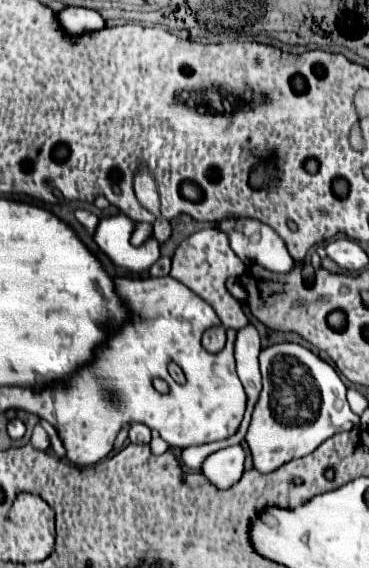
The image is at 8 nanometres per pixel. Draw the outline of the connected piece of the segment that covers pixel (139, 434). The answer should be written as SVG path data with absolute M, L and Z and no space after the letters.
M132 423L130 431L128 431L128 439L130 439L130 443L136 443L136 445L148 445L150 429L144 423Z

